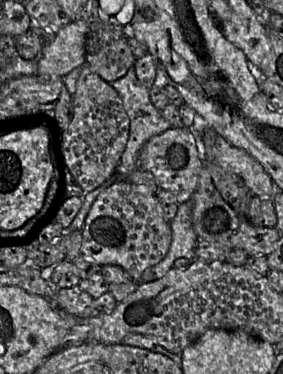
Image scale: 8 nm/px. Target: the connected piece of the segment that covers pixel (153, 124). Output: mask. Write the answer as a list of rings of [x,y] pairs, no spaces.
[[[134,65],[129,68],[125,76],[110,84],[122,99],[125,111],[129,117],[130,132],[126,148],[119,164],[117,165],[114,175],[106,180],[101,186],[83,196],[82,207],[70,225],[69,230],[66,231],[82,231],[86,217],[98,195],[117,181],[127,178],[128,175],[130,175],[130,173],[137,168],[139,153],[150,138],[159,135],[170,128],[173,128],[171,123],[162,116],[161,111],[159,111],[151,102],[149,93],[150,89],[139,82],[135,73]]]

